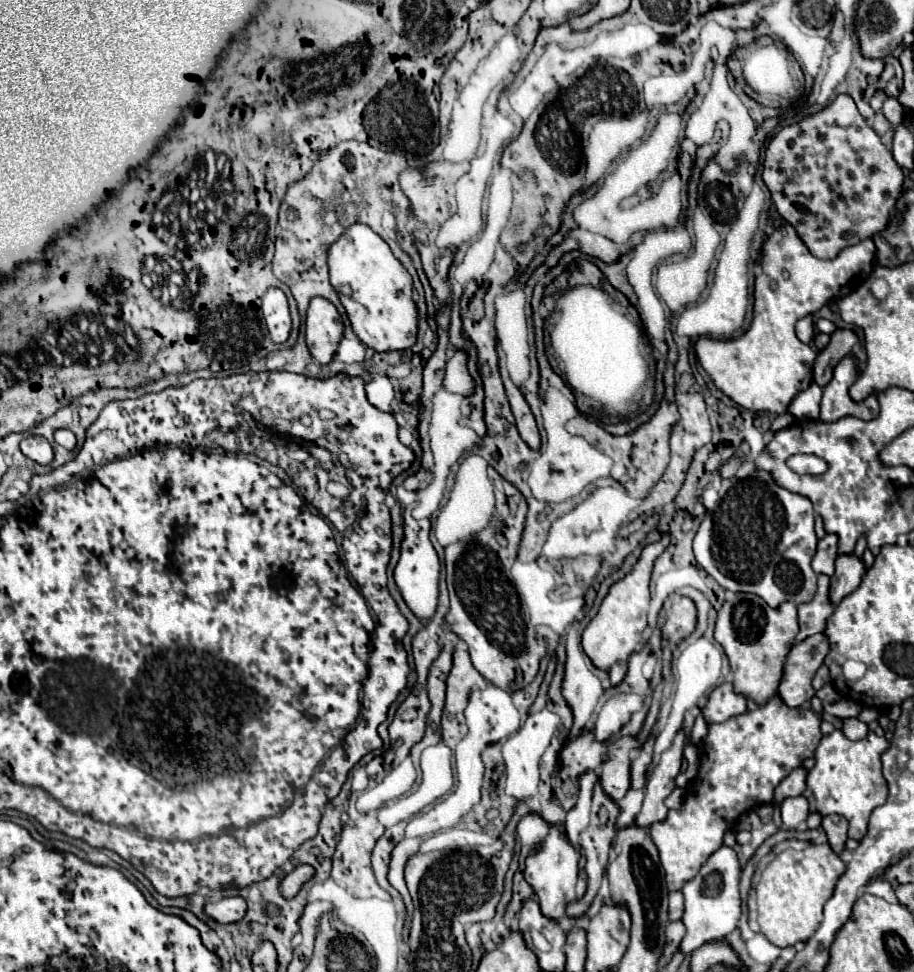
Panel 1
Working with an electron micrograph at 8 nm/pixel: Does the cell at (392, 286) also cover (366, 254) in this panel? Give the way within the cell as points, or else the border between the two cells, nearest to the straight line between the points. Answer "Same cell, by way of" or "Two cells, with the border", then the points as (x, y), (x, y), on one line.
Same cell, by way of (384, 279)

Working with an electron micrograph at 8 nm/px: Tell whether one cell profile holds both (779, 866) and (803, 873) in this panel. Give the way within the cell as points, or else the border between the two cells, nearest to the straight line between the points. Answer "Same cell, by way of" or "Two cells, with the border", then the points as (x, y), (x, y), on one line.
Same cell, by way of (788, 869), (797, 881)

